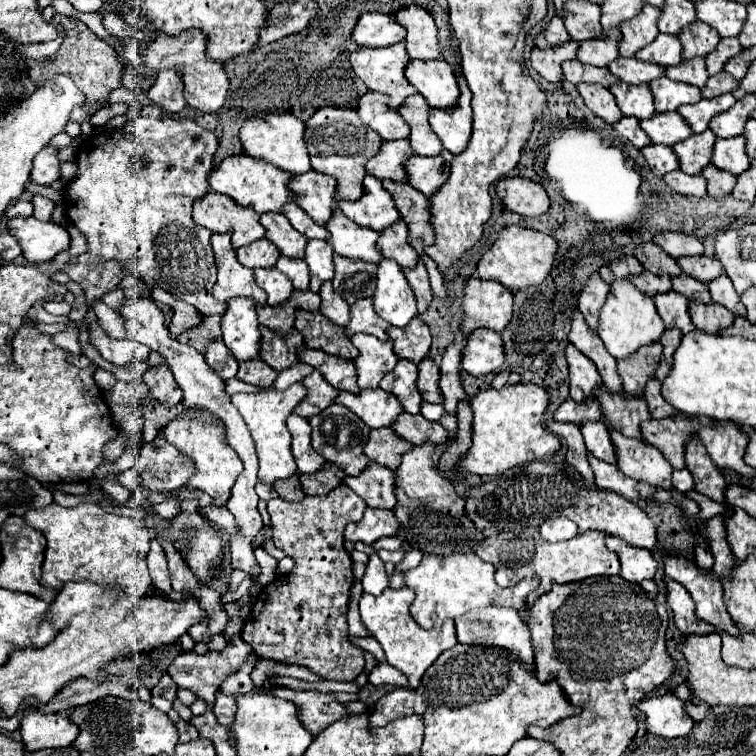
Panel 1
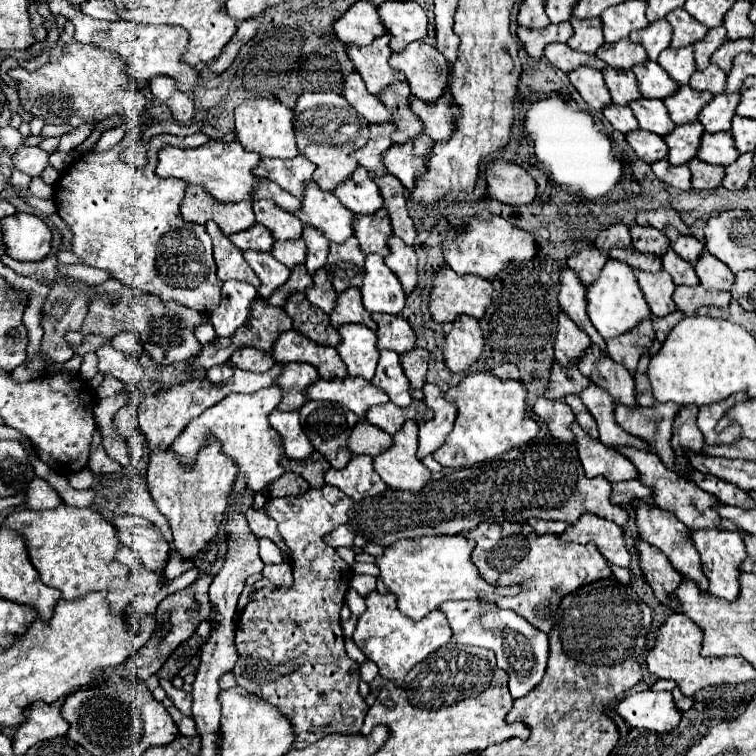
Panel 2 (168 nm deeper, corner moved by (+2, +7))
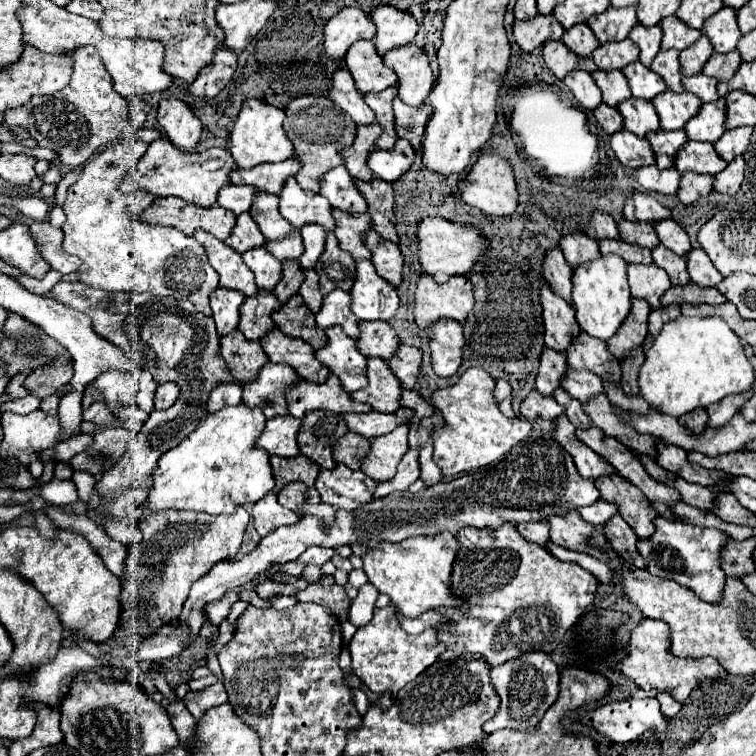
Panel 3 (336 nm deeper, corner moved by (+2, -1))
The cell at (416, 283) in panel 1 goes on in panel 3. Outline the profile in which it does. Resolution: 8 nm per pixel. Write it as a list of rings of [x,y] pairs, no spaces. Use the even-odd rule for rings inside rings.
[[[375,231],[365,233],[365,245],[369,245],[373,253],[371,261],[377,273],[383,279],[387,279],[393,287],[399,287],[403,283],[403,267],[405,267],[405,259],[403,259],[399,245],[379,237],[379,233]]]

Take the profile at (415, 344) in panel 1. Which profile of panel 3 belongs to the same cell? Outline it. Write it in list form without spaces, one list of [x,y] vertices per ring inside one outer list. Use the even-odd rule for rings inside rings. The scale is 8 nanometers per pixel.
[[[361,321],[359,351],[367,357],[381,357],[389,361],[399,345],[401,339],[387,321]]]

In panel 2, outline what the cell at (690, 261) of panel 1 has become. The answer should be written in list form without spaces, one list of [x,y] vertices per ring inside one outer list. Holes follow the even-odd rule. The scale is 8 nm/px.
[[[667,227],[667,229],[665,229],[665,235],[667,235],[667,239],[671,241],[671,249],[673,249],[677,255],[681,255],[685,261],[689,261],[689,263],[695,263],[695,261],[699,259],[701,251],[705,249],[705,245],[703,245],[701,241],[697,241],[693,235],[683,235],[683,233],[679,233],[677,229]]]

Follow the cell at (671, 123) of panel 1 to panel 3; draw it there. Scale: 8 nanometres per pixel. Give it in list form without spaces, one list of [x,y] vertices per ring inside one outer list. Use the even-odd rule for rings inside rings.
[[[627,99],[623,101],[617,111],[625,117],[625,129],[635,133],[637,137],[645,137],[651,131],[659,131],[659,117],[655,113],[653,103],[643,99]]]

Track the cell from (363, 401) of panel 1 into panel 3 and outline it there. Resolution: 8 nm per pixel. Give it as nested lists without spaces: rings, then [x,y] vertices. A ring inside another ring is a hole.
[[[331,375],[321,385],[301,381],[299,385],[287,389],[287,401],[289,401],[289,413],[293,417],[303,417],[305,411],[313,411],[313,409],[327,409],[333,413],[373,411],[371,405],[353,401],[351,395],[343,389],[339,377],[335,377],[335,375]]]

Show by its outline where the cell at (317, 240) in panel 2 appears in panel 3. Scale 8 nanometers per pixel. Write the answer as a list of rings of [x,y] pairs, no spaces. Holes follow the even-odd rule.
[[[305,225],[301,229],[301,237],[303,237],[305,251],[303,257],[299,257],[299,265],[303,269],[313,269],[325,249],[325,229],[319,225]]]

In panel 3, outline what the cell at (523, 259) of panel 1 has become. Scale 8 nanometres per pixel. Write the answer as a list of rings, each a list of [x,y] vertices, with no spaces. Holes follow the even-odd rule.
[[[425,217],[419,223],[417,237],[419,237],[419,263],[423,271],[433,275],[435,281],[439,283],[449,281],[455,275],[469,277],[475,263],[483,257],[483,251],[487,247],[487,239],[481,233],[477,233],[473,225],[453,223],[441,217]]]

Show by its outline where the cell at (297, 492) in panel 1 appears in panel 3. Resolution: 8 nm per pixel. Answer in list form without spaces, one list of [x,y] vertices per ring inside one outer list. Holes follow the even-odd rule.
[[[289,483],[285,485],[281,491],[279,491],[279,503],[291,511],[297,511],[297,507],[301,503],[309,503],[309,505],[315,505],[319,503],[319,495],[315,489],[303,485],[303,483]]]

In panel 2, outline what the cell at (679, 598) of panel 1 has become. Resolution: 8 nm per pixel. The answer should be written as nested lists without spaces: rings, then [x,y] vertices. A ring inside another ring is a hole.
[[[637,539],[637,553],[641,559],[641,571],[645,581],[651,585],[655,597],[667,605],[671,593],[677,589],[681,575],[675,571],[671,561],[667,561],[667,555],[663,551],[655,549],[653,545],[647,545],[647,541]]]

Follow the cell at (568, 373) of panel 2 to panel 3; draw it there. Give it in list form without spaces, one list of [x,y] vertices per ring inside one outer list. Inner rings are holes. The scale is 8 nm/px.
[[[543,349],[539,373],[537,373],[537,391],[543,397],[551,397],[559,387],[565,371],[569,369],[565,353],[555,353],[553,349]]]

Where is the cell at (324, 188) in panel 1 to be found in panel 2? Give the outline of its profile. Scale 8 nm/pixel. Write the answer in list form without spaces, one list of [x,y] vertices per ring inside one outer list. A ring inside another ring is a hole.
[[[297,155],[293,159],[261,159],[255,167],[257,177],[265,177],[275,181],[281,189],[295,197],[303,197],[305,179],[311,179],[315,171],[315,165],[307,161],[303,155]]]

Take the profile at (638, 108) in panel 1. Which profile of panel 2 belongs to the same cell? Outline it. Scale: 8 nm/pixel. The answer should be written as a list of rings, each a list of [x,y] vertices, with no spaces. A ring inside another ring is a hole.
[[[605,67],[601,73],[605,77],[605,83],[607,83],[607,89],[611,93],[613,103],[617,103],[617,105],[629,105],[631,101],[641,97],[641,93],[637,89],[635,75],[633,75],[631,69],[629,71],[619,71],[619,69]]]

